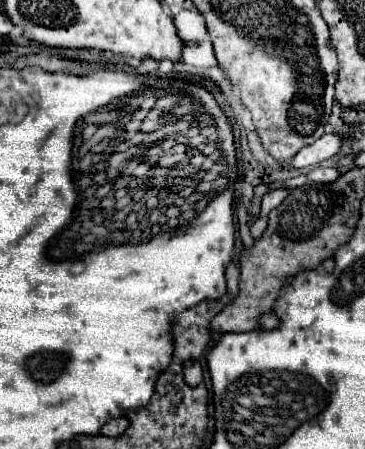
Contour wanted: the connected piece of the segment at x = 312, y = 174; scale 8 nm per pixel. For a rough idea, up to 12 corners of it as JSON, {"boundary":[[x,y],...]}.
{"boundary":[[314,167],[308,179],[314,183],[332,183],[340,177],[336,167]]}

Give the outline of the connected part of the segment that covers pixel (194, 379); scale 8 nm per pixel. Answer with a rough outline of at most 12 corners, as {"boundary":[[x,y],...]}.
{"boundary":[[184,361],[182,373],[188,385],[202,383],[202,367],[198,361]]}

